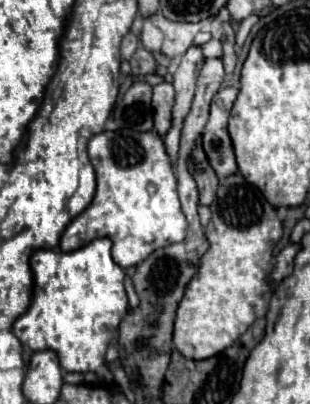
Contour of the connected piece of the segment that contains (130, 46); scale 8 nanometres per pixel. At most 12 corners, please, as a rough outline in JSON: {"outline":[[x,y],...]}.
{"outline":[[128,33],[122,39],[122,57],[130,59],[136,51],[138,37]]}

